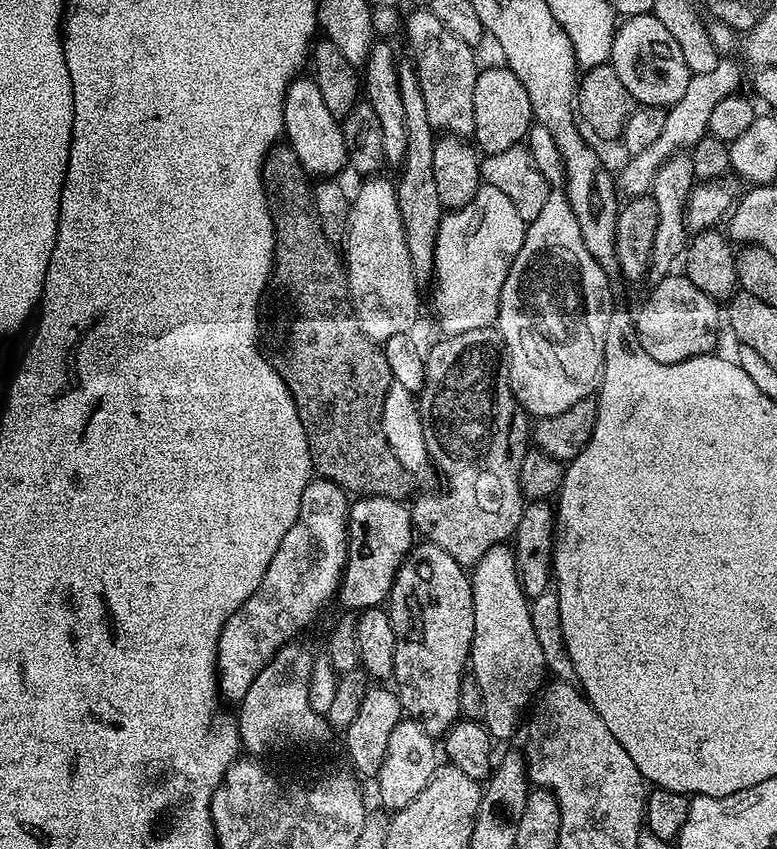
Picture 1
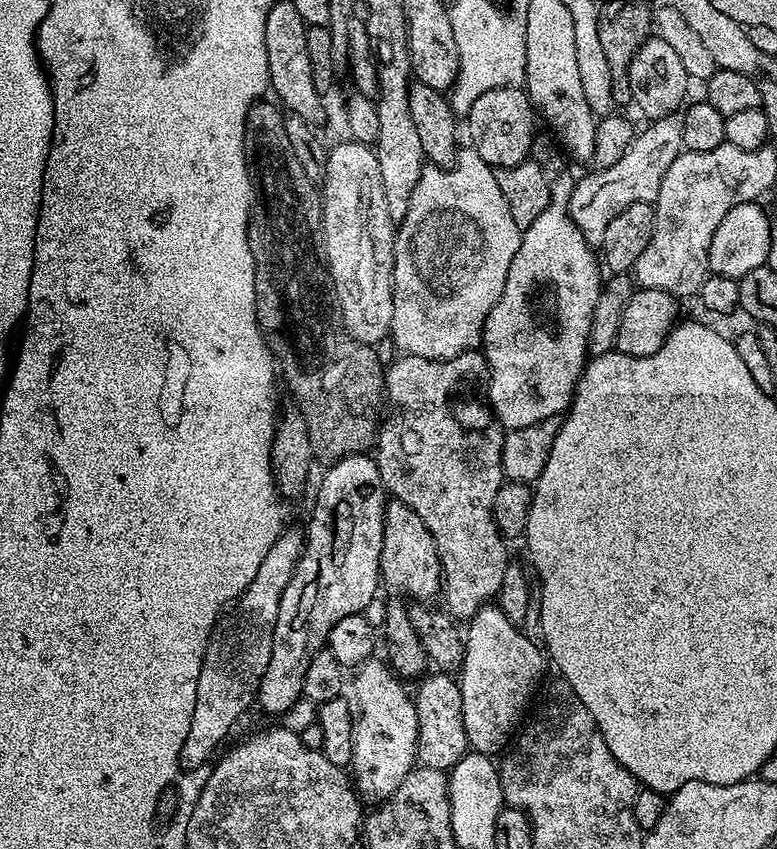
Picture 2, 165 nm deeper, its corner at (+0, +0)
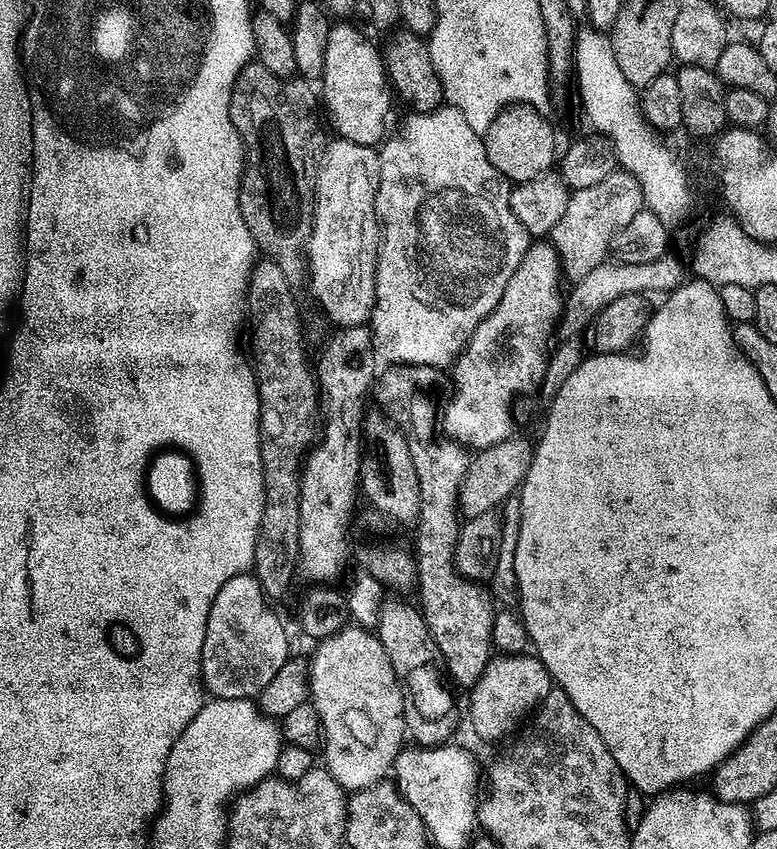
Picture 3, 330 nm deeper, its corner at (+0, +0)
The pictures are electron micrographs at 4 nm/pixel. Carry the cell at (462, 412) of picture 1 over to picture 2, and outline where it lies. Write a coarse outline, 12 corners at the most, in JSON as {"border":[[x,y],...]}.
{"border":[[480,350],[397,355],[387,495],[434,538],[442,604],[471,620],[510,562],[492,513],[506,429]]}

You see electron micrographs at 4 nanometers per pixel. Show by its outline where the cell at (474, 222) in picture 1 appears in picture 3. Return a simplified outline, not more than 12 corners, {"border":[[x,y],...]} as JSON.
{"border":[[457,108],[379,149],[370,329],[455,365],[530,237]]}

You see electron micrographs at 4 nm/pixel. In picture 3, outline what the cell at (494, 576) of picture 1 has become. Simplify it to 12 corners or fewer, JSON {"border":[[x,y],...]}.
{"border":[[493,655],[471,685],[482,739],[515,729],[552,687],[539,656]]}

